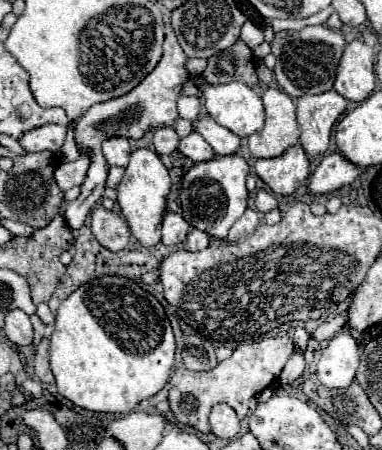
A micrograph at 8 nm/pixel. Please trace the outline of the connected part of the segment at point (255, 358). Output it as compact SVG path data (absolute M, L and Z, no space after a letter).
M277 336L269 340L239 344L233 356L219 362L217 368L213 370L191 372L187 368L177 368L169 388L169 404L175 418L183 424L193 426L201 434L209 432L209 412L217 402L229 404L239 418L247 418L249 416L247 402L279 378L279 372L283 370L287 358L293 352L295 352L293 342L287 336Z

